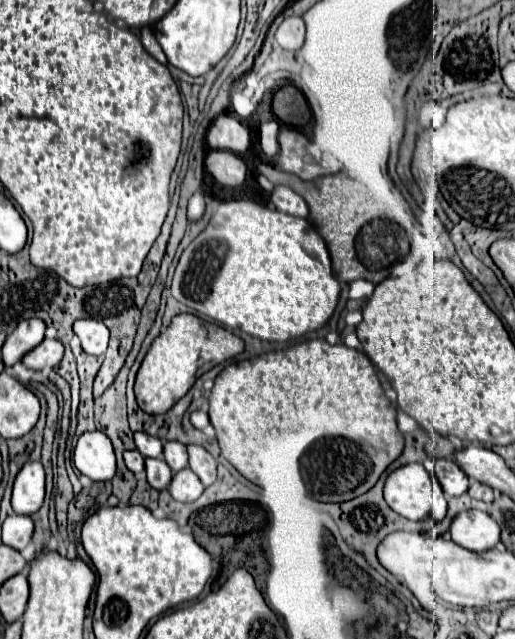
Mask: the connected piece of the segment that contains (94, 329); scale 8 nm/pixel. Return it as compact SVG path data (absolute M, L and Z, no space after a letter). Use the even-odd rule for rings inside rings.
M84 318L74 322L74 332L82 342L82 350L86 354L104 354L108 346L108 328L100 320Z

